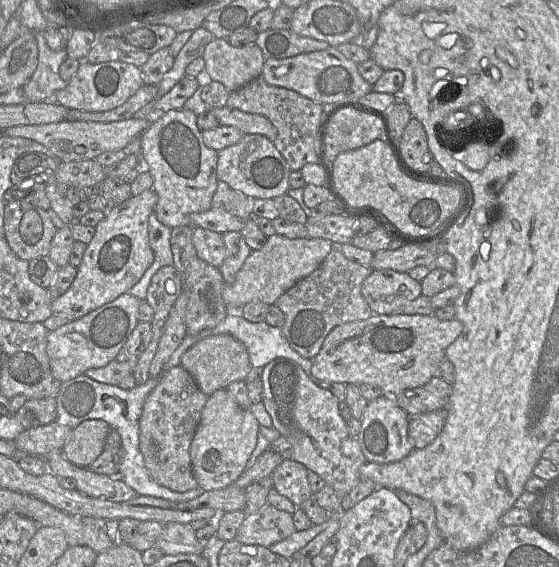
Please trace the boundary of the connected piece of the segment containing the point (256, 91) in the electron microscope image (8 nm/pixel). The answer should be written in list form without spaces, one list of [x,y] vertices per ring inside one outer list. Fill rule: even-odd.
[[[260,76],[230,92],[227,106],[266,117],[277,129],[277,137],[273,143],[291,170],[301,170],[307,163],[316,163],[314,139],[321,118],[322,104],[314,102],[294,90],[268,84]]]

